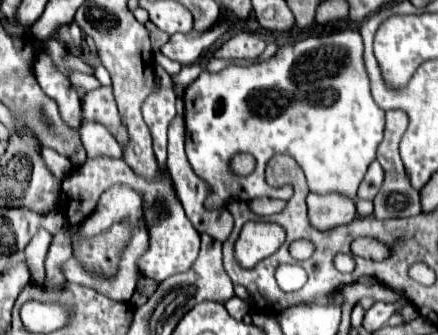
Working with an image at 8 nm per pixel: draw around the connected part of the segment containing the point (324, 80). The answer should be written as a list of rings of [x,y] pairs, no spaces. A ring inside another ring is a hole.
[[[346,28],[330,36],[312,36],[296,44],[284,44],[270,60],[252,66],[230,64],[216,74],[202,70],[184,92],[184,121],[188,160],[194,172],[212,186],[212,194],[206,198],[204,206],[214,210],[224,206],[230,198],[248,202],[260,196],[270,196],[264,170],[268,160],[276,154],[288,154],[300,164],[310,192],[338,192],[356,200],[358,184],[370,162],[376,158],[376,148],[384,134],[384,110],[378,108],[370,96],[370,80],[364,70],[362,52],[360,32],[356,28]],[[238,152],[248,152],[256,158],[256,168],[246,178],[228,172],[228,162]]]

